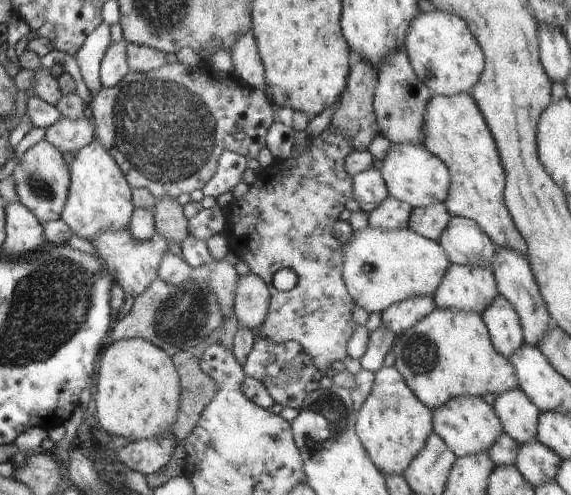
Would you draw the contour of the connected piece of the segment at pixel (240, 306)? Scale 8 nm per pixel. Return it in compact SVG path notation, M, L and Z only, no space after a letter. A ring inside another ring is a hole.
M249 273L243 278L238 277L233 309L239 326L256 333L265 322L270 296L267 284L259 276Z

